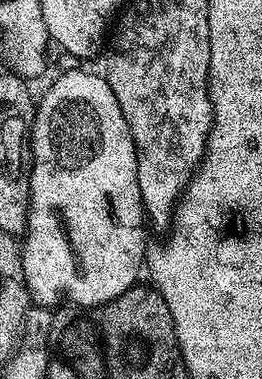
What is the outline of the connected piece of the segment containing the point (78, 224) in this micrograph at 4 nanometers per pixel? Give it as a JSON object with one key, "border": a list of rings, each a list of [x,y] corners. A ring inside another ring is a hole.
{"border":[[[71,69],[68,73],[63,73],[47,90],[43,93],[43,98],[38,98],[35,107],[35,120],[31,122],[31,199],[29,202],[29,215],[27,216],[27,231],[21,241],[21,252],[23,255],[23,274],[25,275],[25,283],[30,300],[37,305],[46,305],[48,307],[59,307],[64,303],[68,305],[81,305],[90,307],[92,305],[104,305],[113,299],[117,299],[117,295],[121,295],[125,291],[129,291],[140,280],[139,272],[144,272],[145,258],[148,256],[147,249],[147,229],[145,224],[145,214],[143,212],[143,200],[141,199],[141,187],[137,183],[137,155],[135,154],[135,144],[133,143],[133,135],[129,135],[129,123],[125,123],[125,115],[121,115],[121,107],[117,103],[117,98],[113,96],[113,87],[109,87],[106,76],[95,73],[86,73],[83,69]]]}

